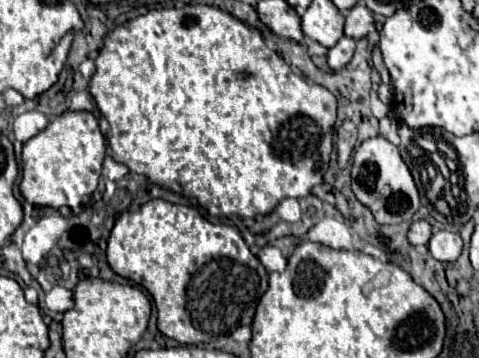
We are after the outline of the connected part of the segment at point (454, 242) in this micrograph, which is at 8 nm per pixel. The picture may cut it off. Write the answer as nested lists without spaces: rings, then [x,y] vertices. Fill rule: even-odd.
[[[436,231],[428,241],[428,251],[438,261],[456,261],[462,251],[462,239],[452,231]]]

